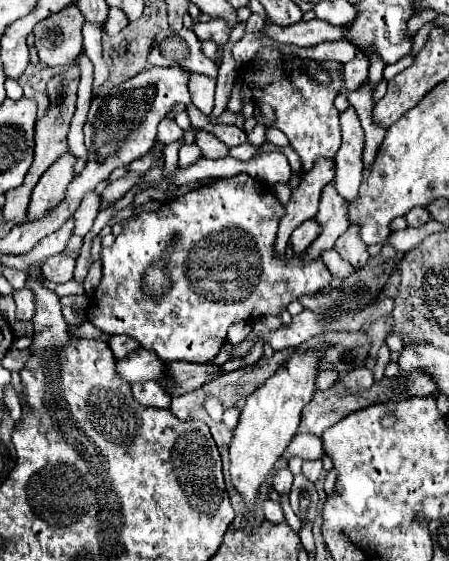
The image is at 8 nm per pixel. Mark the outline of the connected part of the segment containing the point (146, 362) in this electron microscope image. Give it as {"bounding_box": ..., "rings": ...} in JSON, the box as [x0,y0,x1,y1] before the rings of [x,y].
{"bounding_box":[116,348,172,392],"rings":[[[146,348],[134,350],[124,358],[116,360],[118,376],[128,384],[144,384],[148,380],[158,382],[166,392],[170,392],[172,384],[168,380],[168,364],[158,358],[156,352]]]}

